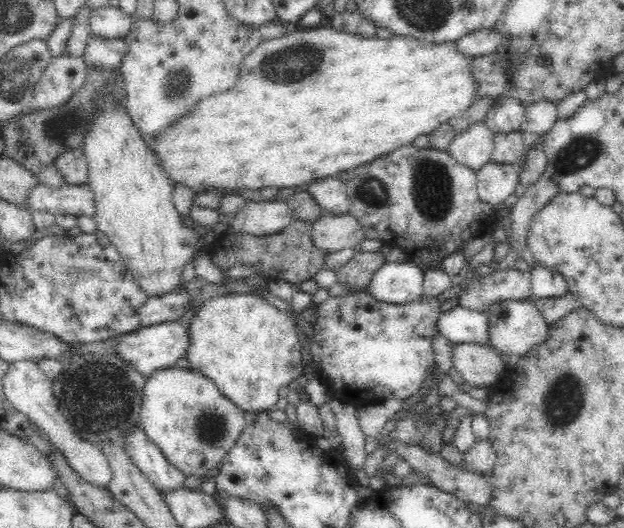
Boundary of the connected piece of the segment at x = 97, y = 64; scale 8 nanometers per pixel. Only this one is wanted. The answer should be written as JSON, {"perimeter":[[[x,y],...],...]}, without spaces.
{"perimeter":[[[91,35],[81,58],[90,69],[119,68],[128,53],[128,45],[124,39],[105,40]]]}

